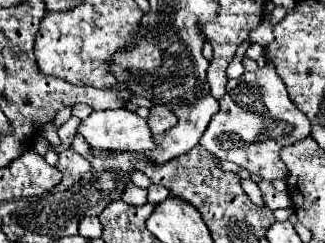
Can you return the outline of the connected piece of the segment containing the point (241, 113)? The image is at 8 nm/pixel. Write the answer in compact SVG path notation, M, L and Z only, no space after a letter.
M263 65L253 73L245 71L239 79L229 79L227 93L219 105L219 113L213 115L199 143L213 155L219 155L219 159L233 161L261 179L287 179L289 169L279 153L283 147L305 139L309 127L305 113L291 103L285 83L275 69L271 65Z

